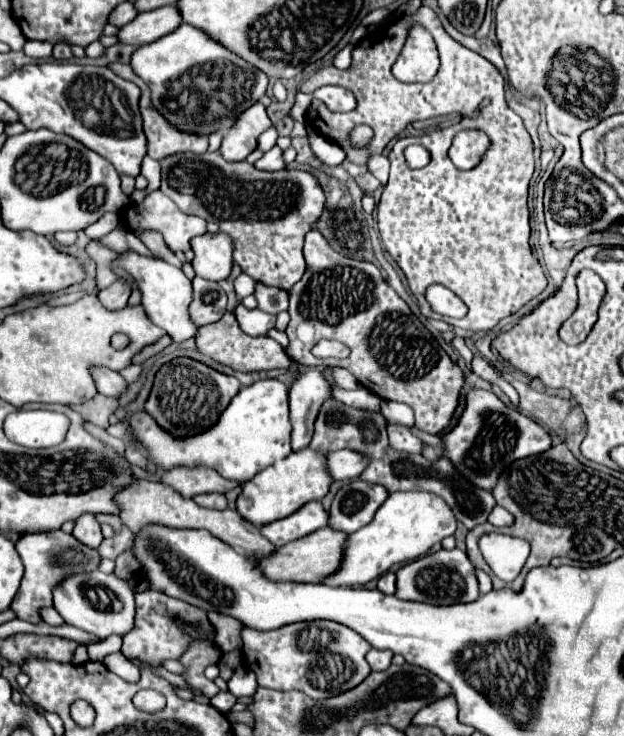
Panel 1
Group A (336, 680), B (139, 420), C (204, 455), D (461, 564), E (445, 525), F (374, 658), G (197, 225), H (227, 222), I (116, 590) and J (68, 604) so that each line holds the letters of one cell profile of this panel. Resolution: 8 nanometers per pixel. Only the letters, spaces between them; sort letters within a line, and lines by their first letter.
A
B C
D
E
F
G
H
I J

